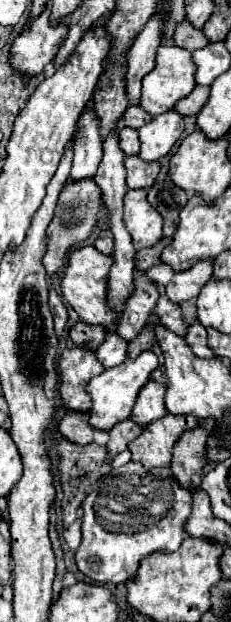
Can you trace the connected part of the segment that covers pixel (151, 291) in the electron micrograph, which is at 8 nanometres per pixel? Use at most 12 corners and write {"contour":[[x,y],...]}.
{"contour":[[146,272],[134,280],[116,332],[130,342],[156,308],[156,284]]}

